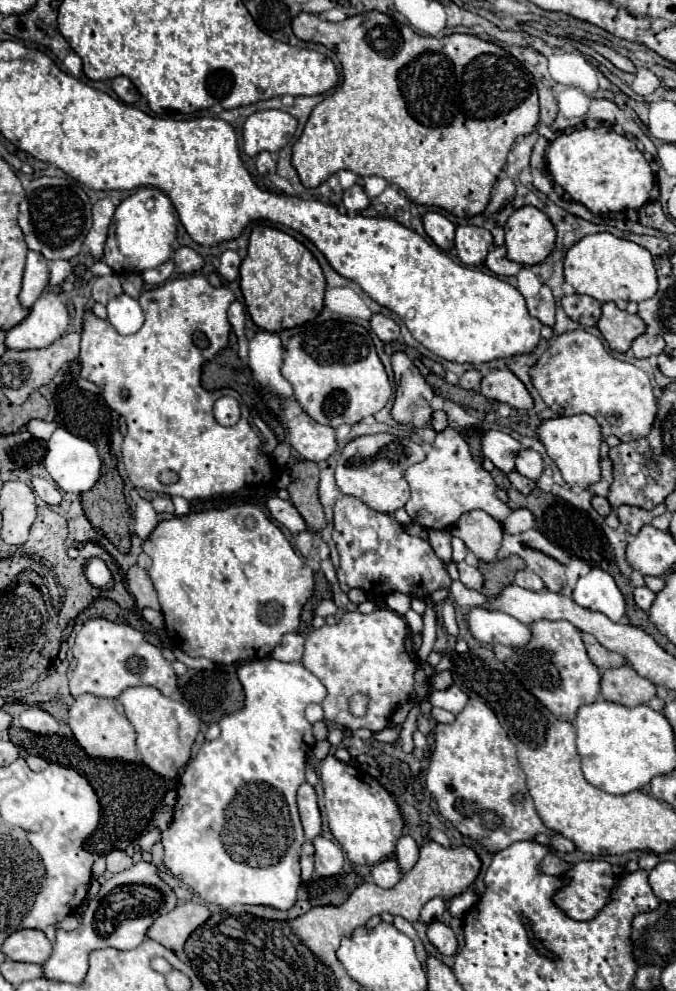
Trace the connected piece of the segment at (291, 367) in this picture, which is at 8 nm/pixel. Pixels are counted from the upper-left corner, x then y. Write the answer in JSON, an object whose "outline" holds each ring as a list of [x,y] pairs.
{"outline":[[[315,320],[299,326],[285,346],[281,374],[291,382],[303,410],[333,428],[377,414],[393,394],[371,334],[351,320]]]}

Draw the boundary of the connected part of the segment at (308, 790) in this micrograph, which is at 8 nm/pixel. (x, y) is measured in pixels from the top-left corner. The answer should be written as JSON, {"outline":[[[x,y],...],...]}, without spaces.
{"outline":[[[305,782],[299,786],[297,806],[299,806],[305,836],[309,840],[313,840],[315,836],[321,834],[321,814],[319,814],[319,806],[317,806],[317,794],[315,794],[311,784]]]}

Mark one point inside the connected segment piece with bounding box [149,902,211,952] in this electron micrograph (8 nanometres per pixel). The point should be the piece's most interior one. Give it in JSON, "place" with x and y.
{"place":[171,930]}

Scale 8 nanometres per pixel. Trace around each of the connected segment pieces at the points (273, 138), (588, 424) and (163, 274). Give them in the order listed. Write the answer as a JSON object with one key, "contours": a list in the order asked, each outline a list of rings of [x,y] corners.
{"contours":[[[[261,110],[243,124],[243,150],[255,158],[259,152],[279,152],[297,130],[297,120],[285,110]]],[[[589,414],[559,416],[559,418],[543,422],[537,432],[539,432],[543,446],[547,448],[549,458],[553,458],[553,462],[561,470],[563,480],[567,484],[579,484],[583,488],[589,488],[591,484],[601,480],[599,444],[603,440],[603,436],[601,436],[601,428],[599,428],[595,418],[591,418]]],[[[169,260],[153,270],[145,270],[143,272],[143,282],[147,284],[163,284],[173,273],[175,268],[174,263]]]]}

